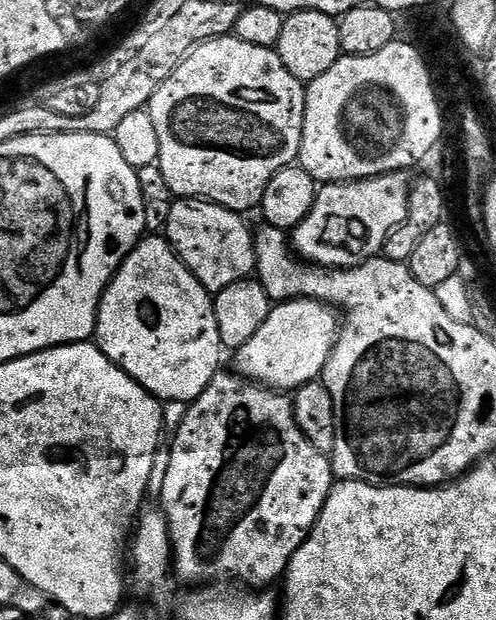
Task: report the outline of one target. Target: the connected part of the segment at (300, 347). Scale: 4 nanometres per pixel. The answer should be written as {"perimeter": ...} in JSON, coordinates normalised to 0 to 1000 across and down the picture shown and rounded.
{"perimeter":[[[587,482],[546,494],[540,518],[508,542],[500,556],[478,561],[478,603],[532,624],[591,634],[617,618],[635,616],[657,592],[681,548],[685,508],[675,497],[635,482]]]}

